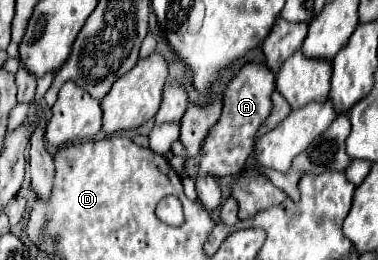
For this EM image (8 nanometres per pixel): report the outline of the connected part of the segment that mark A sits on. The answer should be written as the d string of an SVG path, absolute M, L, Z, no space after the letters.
M245 63L233 75L233 79L229 81L223 93L221 117L217 125L213 125L213 129L203 139L203 145L199 151L199 161L207 175L235 177L239 169L243 169L247 157L253 151L257 133L261 131L261 127L265 125L267 117L273 111L273 103L271 103L273 91L275 91L275 73L267 69L265 63Z

